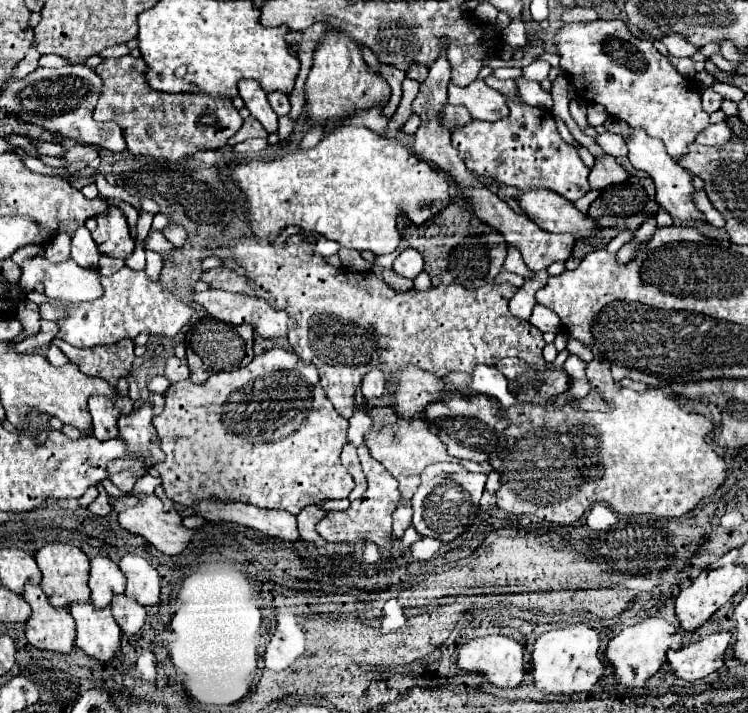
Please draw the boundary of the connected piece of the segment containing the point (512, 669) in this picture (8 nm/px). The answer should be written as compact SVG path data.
M488 635L480 639L472 639L458 647L458 667L464 673L478 673L484 675L486 683L500 687L500 689L514 689L524 681L524 651L522 645L504 635Z

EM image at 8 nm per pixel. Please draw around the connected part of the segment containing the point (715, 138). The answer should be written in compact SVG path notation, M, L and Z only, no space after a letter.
M716 123L710 125L706 131L702 131L702 135L698 135L698 143L700 145L722 145L726 141L732 139L732 131L726 123Z

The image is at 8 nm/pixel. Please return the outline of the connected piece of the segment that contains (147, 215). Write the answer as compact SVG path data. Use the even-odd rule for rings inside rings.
M140 211L140 212L141 213L139 214L136 231L137 231L137 239L141 243L145 240L146 236L150 231L154 214L146 211Z

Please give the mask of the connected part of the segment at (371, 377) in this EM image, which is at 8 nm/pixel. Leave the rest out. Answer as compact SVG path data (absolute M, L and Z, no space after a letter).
M372 369L368 375L366 375L366 379L364 379L364 383L362 383L362 395L364 395L364 399L374 399L374 397L382 397L382 393L384 393L384 377L382 377L382 371L378 371L378 369Z

